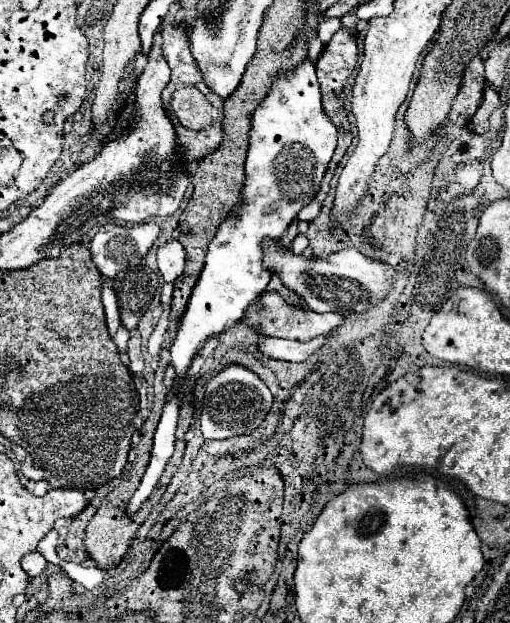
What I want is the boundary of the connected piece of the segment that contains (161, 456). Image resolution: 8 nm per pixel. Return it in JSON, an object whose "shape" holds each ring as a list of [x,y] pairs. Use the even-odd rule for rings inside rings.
{"shape":[[[307,59],[303,65],[299,65],[297,69],[293,69],[291,73],[279,75],[279,81],[275,81],[275,85],[271,87],[271,93],[263,99],[263,105],[259,105],[259,109],[253,113],[251,119],[251,141],[249,141],[249,153],[247,153],[247,161],[245,161],[245,183],[243,183],[243,199],[239,205],[233,207],[233,211],[229,213],[227,221],[223,221],[223,225],[219,225],[215,237],[208,245],[206,255],[206,263],[193,287],[193,293],[189,297],[187,309],[183,311],[183,315],[177,321],[177,333],[173,337],[173,343],[167,347],[169,351],[169,361],[171,367],[175,369],[175,385],[173,385],[173,397],[171,401],[165,403],[161,421],[157,425],[155,437],[153,437],[153,451],[151,451],[151,461],[147,465],[147,471],[137,487],[137,491],[133,493],[125,517],[131,517],[135,511],[139,511],[139,507],[147,501],[147,497],[151,495],[153,487],[157,485],[167,461],[171,459],[173,451],[175,451],[175,431],[177,431],[177,421],[179,421],[179,409],[181,409],[181,391],[185,389],[185,375],[189,371],[189,367],[193,365],[199,349],[211,339],[221,335],[225,329],[233,327],[249,309],[249,305],[261,297],[269,285],[271,279],[271,271],[267,267],[263,267],[263,249],[261,249],[261,241],[263,239],[273,239],[273,241],[281,241],[283,233],[287,231],[287,227],[293,223],[293,219],[299,215],[299,211],[311,203],[311,199],[315,197],[319,183],[325,175],[325,169],[333,157],[333,151],[337,147],[337,129],[335,125],[327,119],[327,115],[323,113],[321,107],[321,91],[319,91],[319,83],[317,83],[317,75],[315,75],[315,65]]]}

